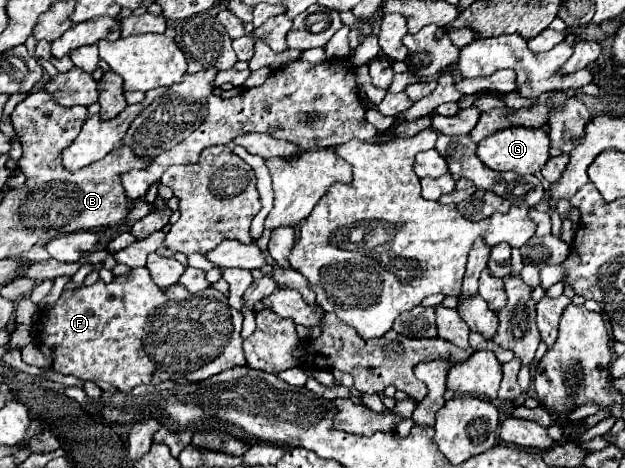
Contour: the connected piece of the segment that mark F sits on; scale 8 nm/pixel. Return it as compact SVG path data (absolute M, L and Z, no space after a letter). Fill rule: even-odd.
M136 267L132 269L130 273L126 275L120 275L120 277L114 277L112 283L104 283L104 281L96 281L94 285L90 287L80 287L80 289L72 289L72 291L62 291L60 299L56 301L56 305L52 309L46 309L42 311L40 315L40 327L38 327L38 341L44 343L46 347L52 347L52 369L56 373L62 373L62 375L76 375L80 379L86 379L86 381L108 381L112 383L114 387L118 387L120 391L132 391L136 385L142 385L142 383L162 383L162 381L168 381L168 379L190 379L190 381L204 381L220 371L226 371L226 369L232 369L232 367L238 367L238 365L244 365L244 351L242 351L242 337L240 337L240 329L242 329L242 313L238 309L232 309L230 311L230 305L228 305L228 297L220 291L216 291L214 287L208 287L206 291L200 291L200 293L190 293L186 291L182 285L172 285L168 287L166 291L156 287L154 281L150 279L150 273L146 267Z

